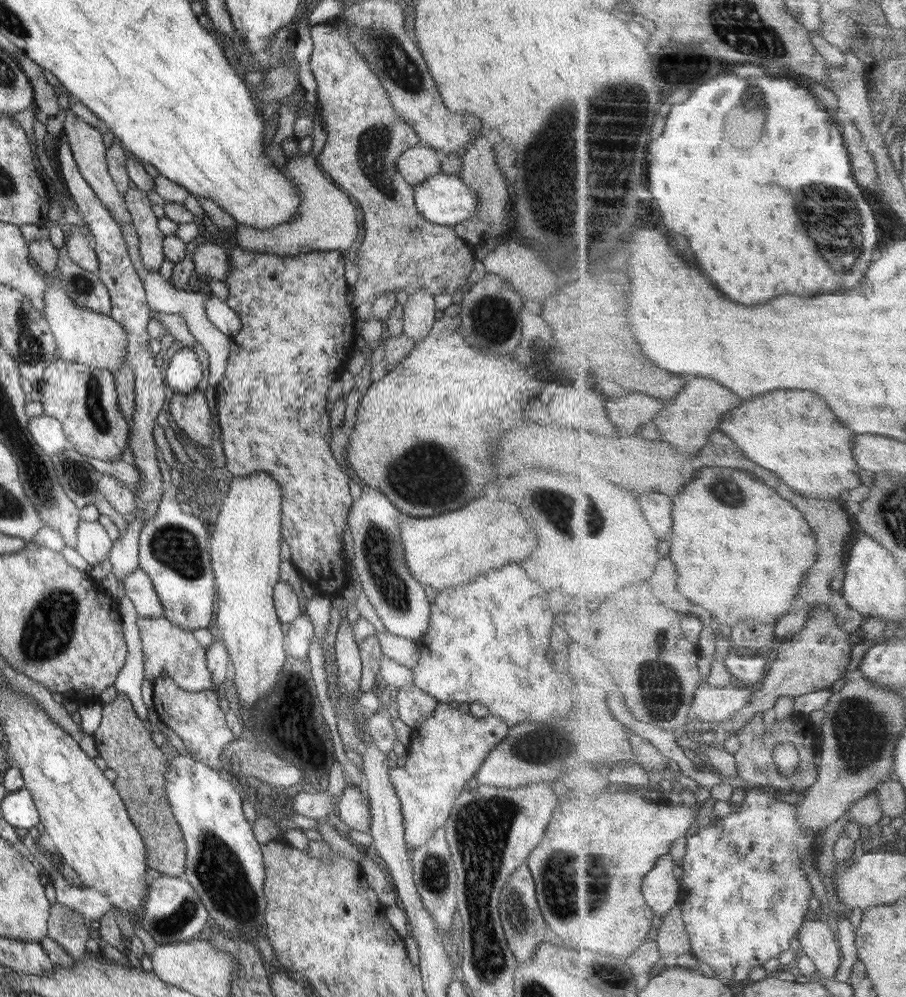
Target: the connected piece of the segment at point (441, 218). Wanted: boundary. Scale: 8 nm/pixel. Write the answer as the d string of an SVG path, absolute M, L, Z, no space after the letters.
M442 172L413 187L416 211L431 224L451 227L476 211L474 192L457 175Z

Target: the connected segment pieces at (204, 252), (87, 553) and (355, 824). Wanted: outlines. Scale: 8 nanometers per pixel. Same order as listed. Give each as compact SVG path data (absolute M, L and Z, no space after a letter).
M209 241L199 243L192 255L197 274L203 274L209 279L226 282L226 275L230 271L228 256L223 246L215 245Z
M97 521L79 522L76 532L77 545L75 545L75 550L89 568L108 558L108 553L112 548L112 541Z
M345 785L342 794L337 798L335 814L351 830L369 832L370 814L368 798L363 789L355 785Z

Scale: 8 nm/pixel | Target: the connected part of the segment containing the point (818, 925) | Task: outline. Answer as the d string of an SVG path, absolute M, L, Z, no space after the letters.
M815 918L805 921L798 932L801 947L799 952L809 955L818 968L818 974L831 979L841 966L841 951L836 936L825 922Z

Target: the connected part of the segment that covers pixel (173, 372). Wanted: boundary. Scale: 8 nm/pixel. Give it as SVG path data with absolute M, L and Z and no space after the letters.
M180 348L168 358L168 367L163 371L165 384L177 394L189 394L201 378L201 366L192 349Z

